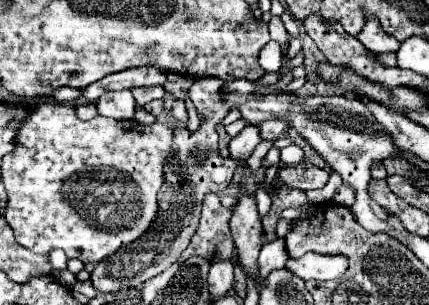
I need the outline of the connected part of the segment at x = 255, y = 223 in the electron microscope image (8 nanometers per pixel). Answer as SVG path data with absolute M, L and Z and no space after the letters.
M240 187L238 199L236 199L236 207L232 211L232 219L230 219L230 229L232 229L232 237L238 249L238 257L240 263L244 267L246 273L252 273L254 279L258 275L258 253L264 241L264 231L262 231L262 223L256 211L256 201L254 195L248 193L244 187Z

